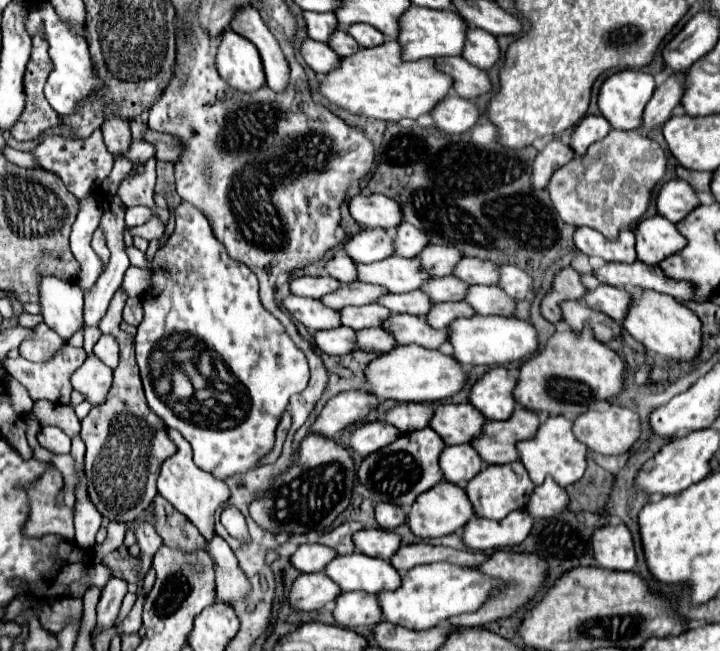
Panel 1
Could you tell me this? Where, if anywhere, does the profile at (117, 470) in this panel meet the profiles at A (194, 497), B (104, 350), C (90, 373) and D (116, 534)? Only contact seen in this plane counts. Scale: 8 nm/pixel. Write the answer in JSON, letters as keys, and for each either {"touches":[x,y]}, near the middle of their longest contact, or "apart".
{"A":{"touches":[165,459]},"B":{"touches":[118,347]},"C":{"touches":[108,391]},"D":{"touches":[117,521]}}

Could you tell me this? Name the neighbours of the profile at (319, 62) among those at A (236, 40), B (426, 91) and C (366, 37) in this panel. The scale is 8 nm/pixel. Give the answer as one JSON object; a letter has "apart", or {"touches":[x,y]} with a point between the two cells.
{"A":"apart","B":{"touches":[332,69]},"C":"apart"}

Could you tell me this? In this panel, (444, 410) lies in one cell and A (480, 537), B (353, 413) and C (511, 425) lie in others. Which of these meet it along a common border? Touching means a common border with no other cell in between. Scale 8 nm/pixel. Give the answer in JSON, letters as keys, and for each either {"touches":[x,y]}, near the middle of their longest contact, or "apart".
{"A":"apart","B":"apart","C":{"touches":[480,433]}}

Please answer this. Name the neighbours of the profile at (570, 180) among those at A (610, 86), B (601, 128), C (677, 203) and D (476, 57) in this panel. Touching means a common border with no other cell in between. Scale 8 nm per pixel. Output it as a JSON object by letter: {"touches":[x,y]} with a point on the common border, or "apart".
{"A":{"touches":[627,130]},"B":{"touches":[594,143]},"C":{"touches":[655,190]},"D":"apart"}

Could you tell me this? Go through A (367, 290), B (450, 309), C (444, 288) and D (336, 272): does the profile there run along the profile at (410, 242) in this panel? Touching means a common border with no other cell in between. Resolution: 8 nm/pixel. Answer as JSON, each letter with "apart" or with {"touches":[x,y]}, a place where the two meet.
{"A":"apart","B":"apart","C":"apart","D":"apart"}

